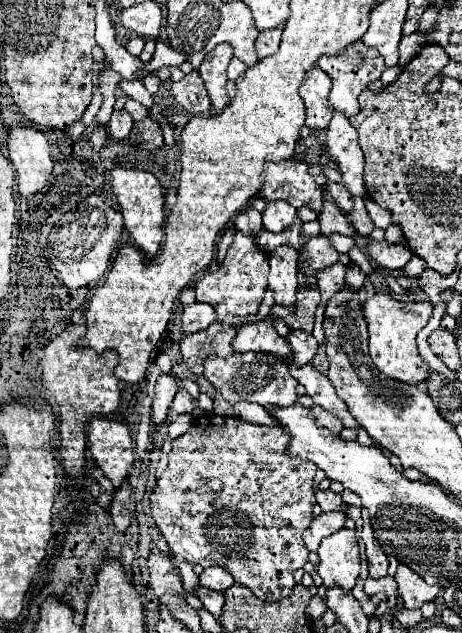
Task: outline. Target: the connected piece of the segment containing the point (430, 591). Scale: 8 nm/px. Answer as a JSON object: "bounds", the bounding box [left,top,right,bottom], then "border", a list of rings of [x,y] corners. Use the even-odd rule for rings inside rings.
{"bounds":[395,565,439,609],"border":[[[399,565],[395,579],[399,583],[399,595],[403,597],[405,609],[419,609],[425,601],[433,601],[439,593],[437,585],[427,585],[415,571],[407,565]]]}

